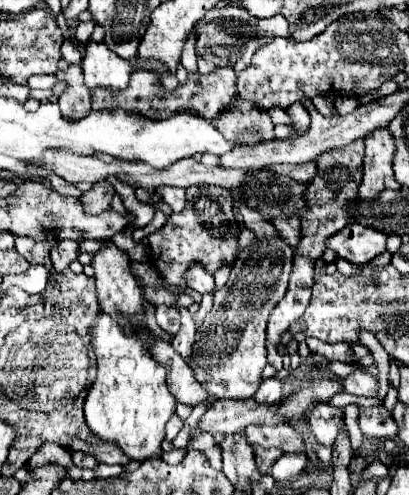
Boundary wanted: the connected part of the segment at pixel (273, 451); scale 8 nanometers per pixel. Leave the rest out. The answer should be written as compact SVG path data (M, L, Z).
M254 446L254 460L256 460L256 468L258 472L264 476L266 472L270 472L270 466L282 456L284 452L280 448L260 448L260 446Z

